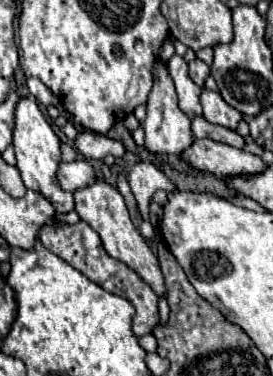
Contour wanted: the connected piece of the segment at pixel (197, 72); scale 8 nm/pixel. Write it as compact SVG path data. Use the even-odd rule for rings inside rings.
M200 59L190 61L188 67L190 67L190 79L192 79L198 87L204 87L204 79L206 79L206 75L210 73L210 67L208 67L204 61L200 61Z

